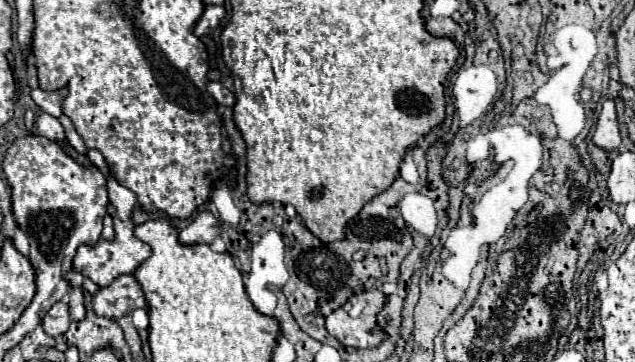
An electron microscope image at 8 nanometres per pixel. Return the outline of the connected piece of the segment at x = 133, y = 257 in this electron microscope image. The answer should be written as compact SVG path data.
M89 149L87 157L90 162L97 166L108 179L107 190L108 197L111 200L111 204L117 208L117 214L113 218L113 226L115 226L115 238L113 240L99 240L97 244L89 246L89 244L83 244L77 248L77 254L75 254L75 260L73 260L73 270L81 272L83 276L87 276L89 280L93 280L97 286L109 286L117 276L121 274L133 274L135 268L147 260L151 256L151 248L137 240L133 236L133 222L131 222L131 210L135 208L135 194L131 190L127 190L125 186L119 186L119 182L115 182L115 178L110 172L109 165L105 161L102 154L96 149Z

